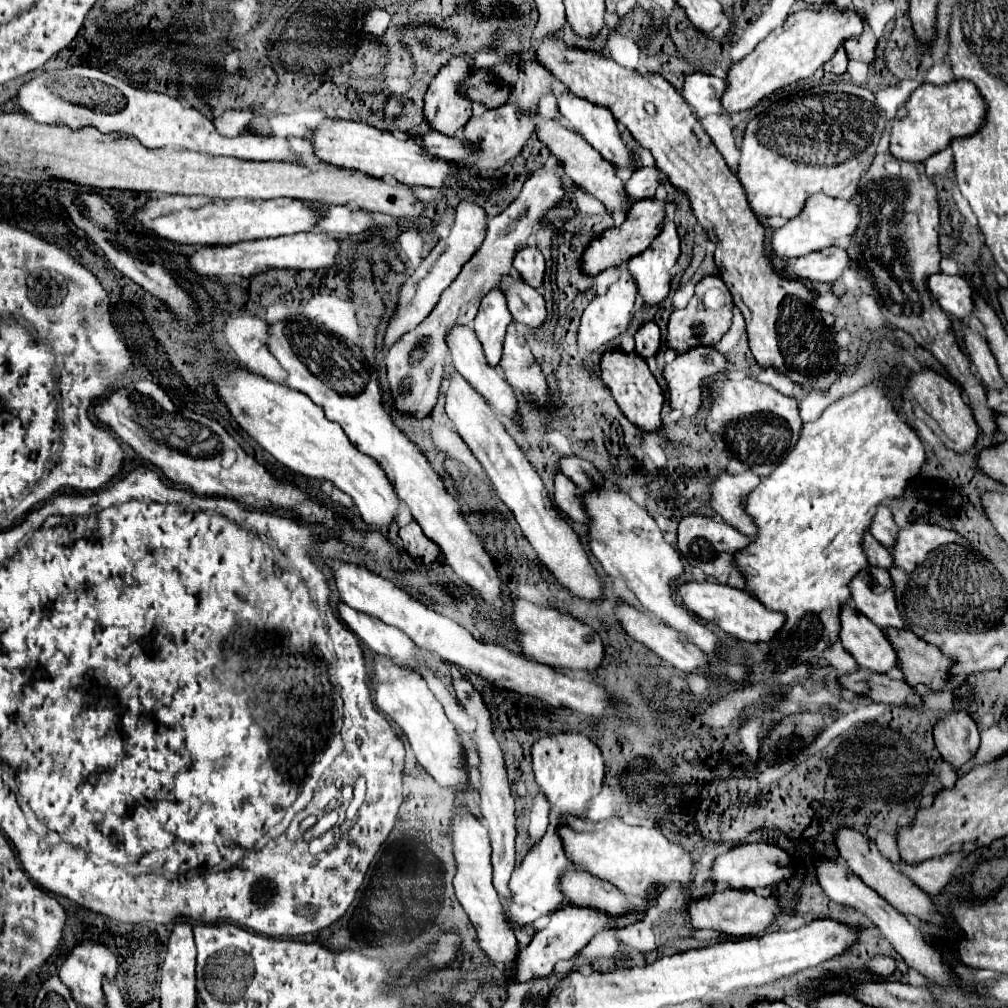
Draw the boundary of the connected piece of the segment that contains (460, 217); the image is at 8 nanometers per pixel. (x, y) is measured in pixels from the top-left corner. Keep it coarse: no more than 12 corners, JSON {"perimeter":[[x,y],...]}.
{"perimeter":[[461,200],[439,240],[399,288],[385,348],[433,310],[487,230],[485,210]]}

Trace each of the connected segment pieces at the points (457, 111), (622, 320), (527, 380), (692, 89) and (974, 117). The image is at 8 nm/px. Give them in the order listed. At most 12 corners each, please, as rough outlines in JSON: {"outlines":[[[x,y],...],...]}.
{"outlines":[[[453,58],[431,80],[423,114],[431,130],[457,136],[471,102],[457,88],[473,58]],[[627,268],[585,308],[579,346],[591,354],[625,332],[635,280]],[[507,326],[499,366],[515,392],[547,406],[547,382],[527,342]],[[695,72],[681,96],[693,114],[721,114],[725,80]],[[967,80],[921,84],[897,110],[889,154],[923,162],[977,132]]]}

